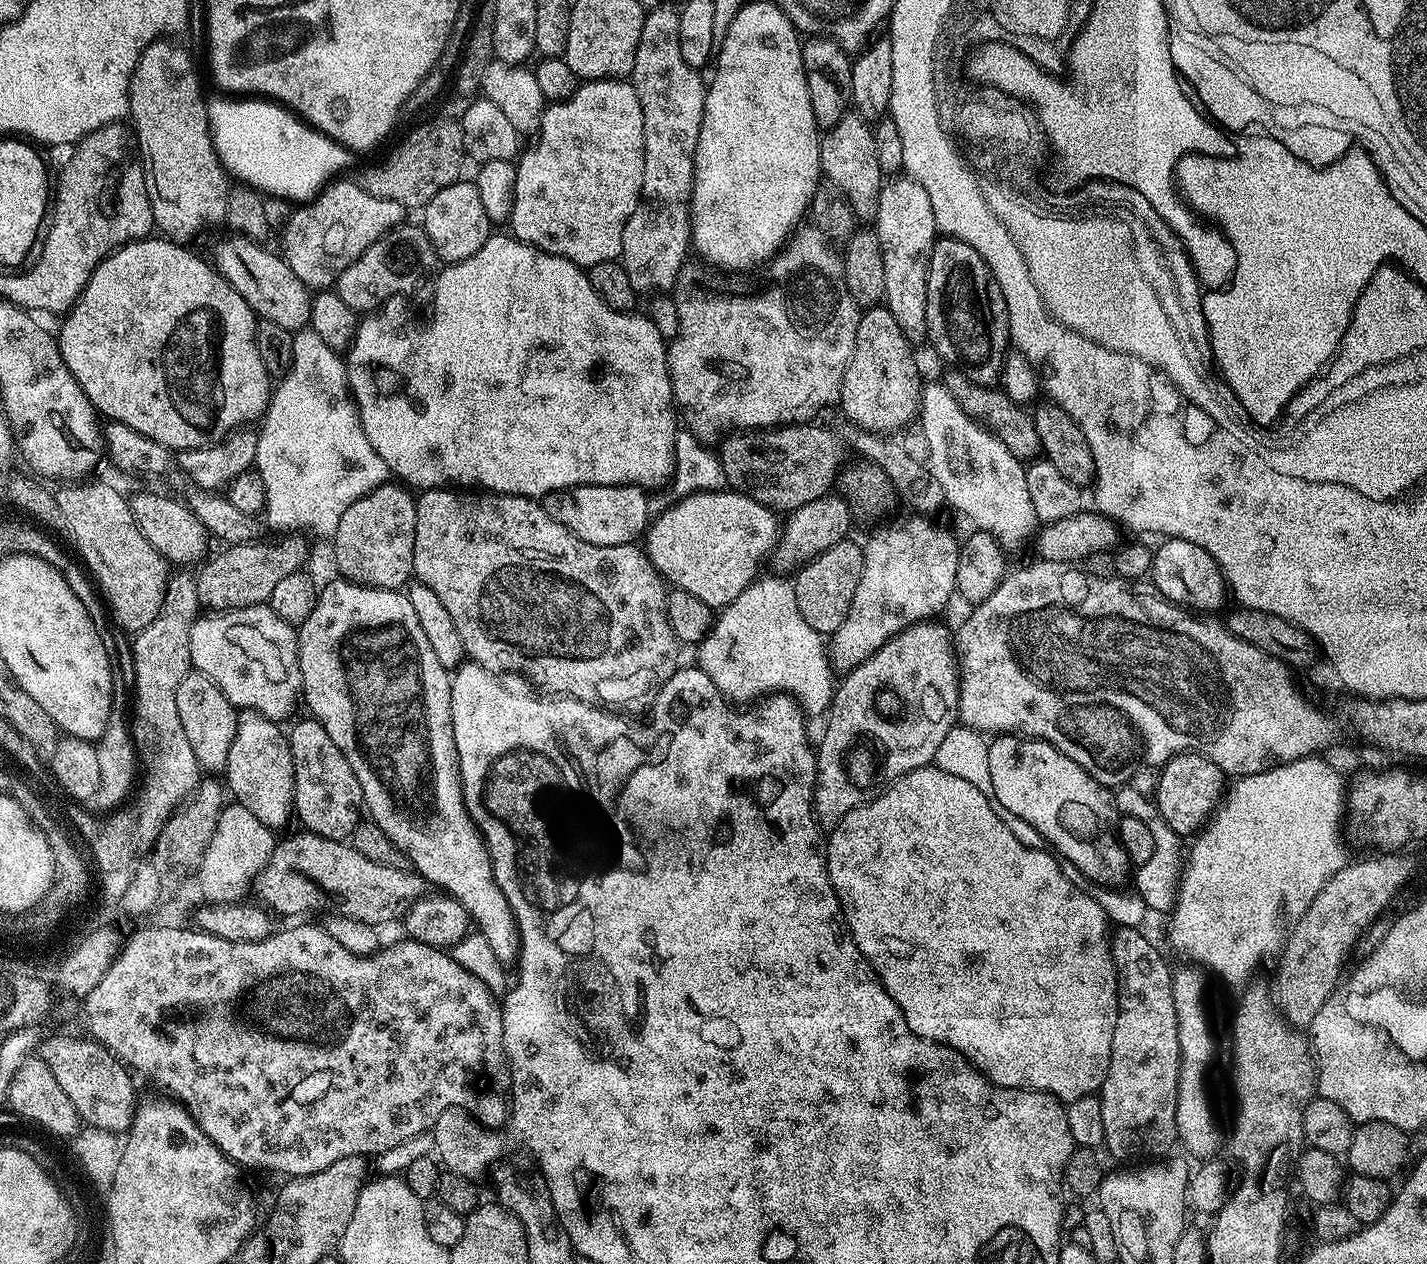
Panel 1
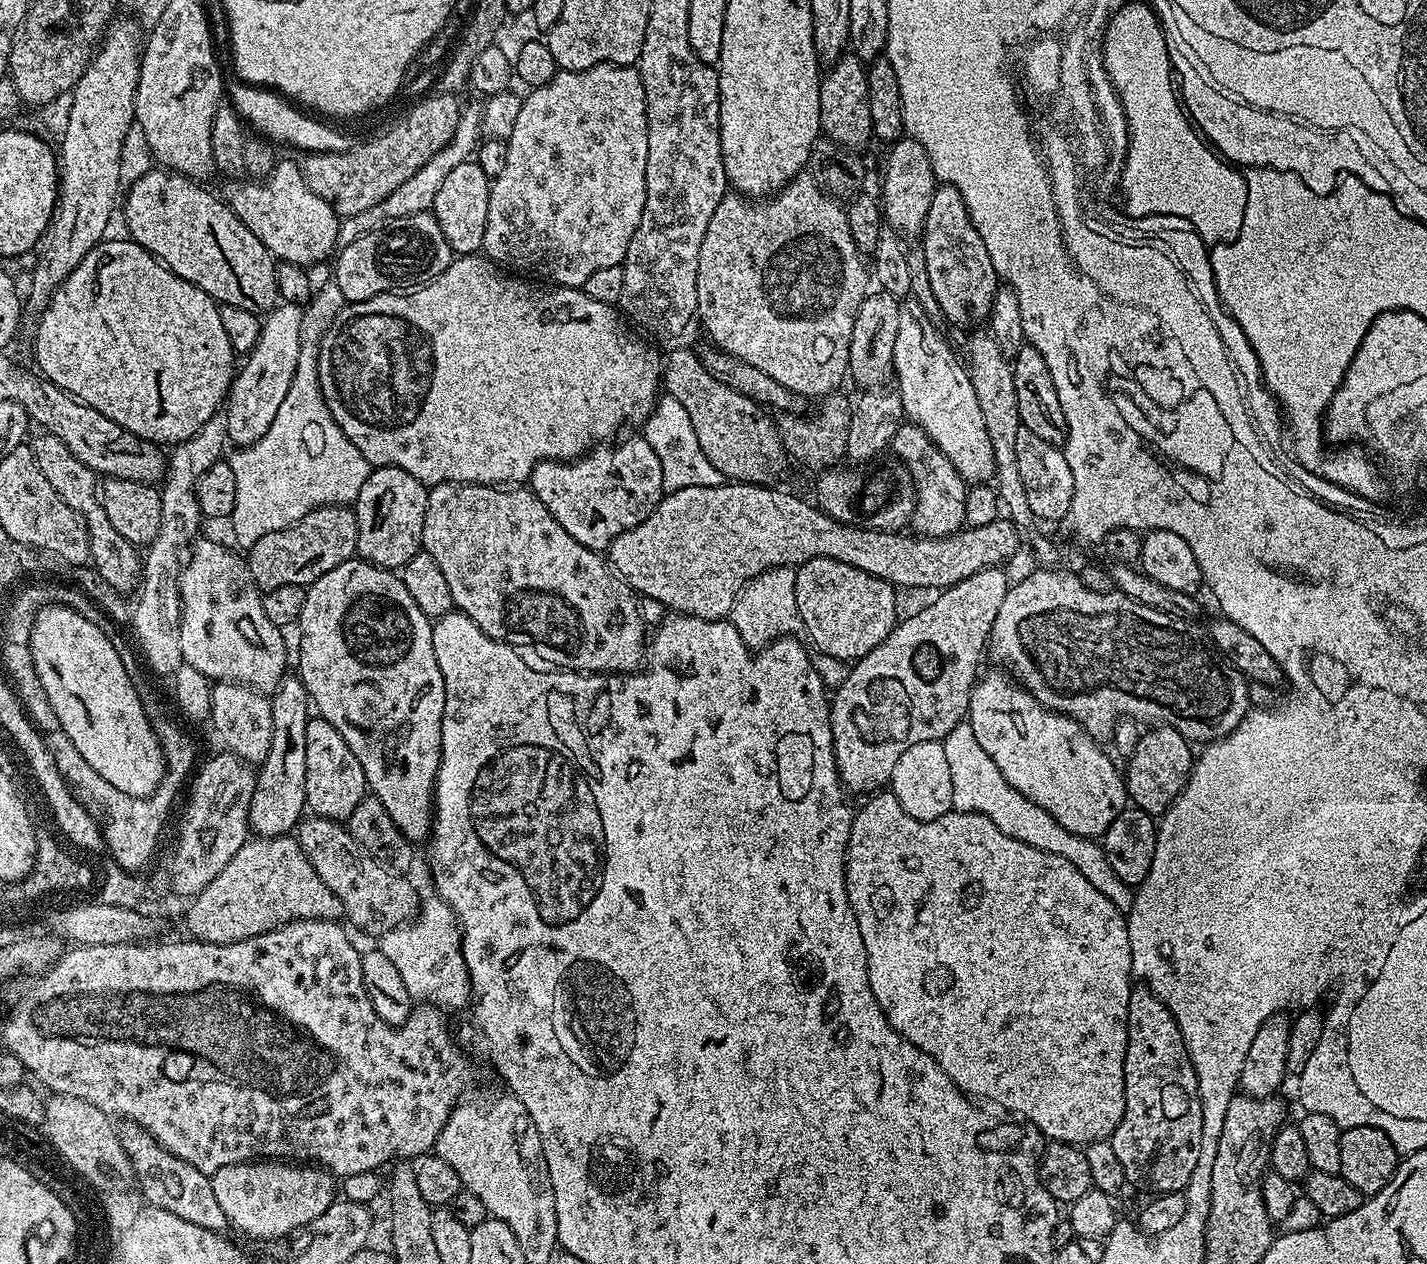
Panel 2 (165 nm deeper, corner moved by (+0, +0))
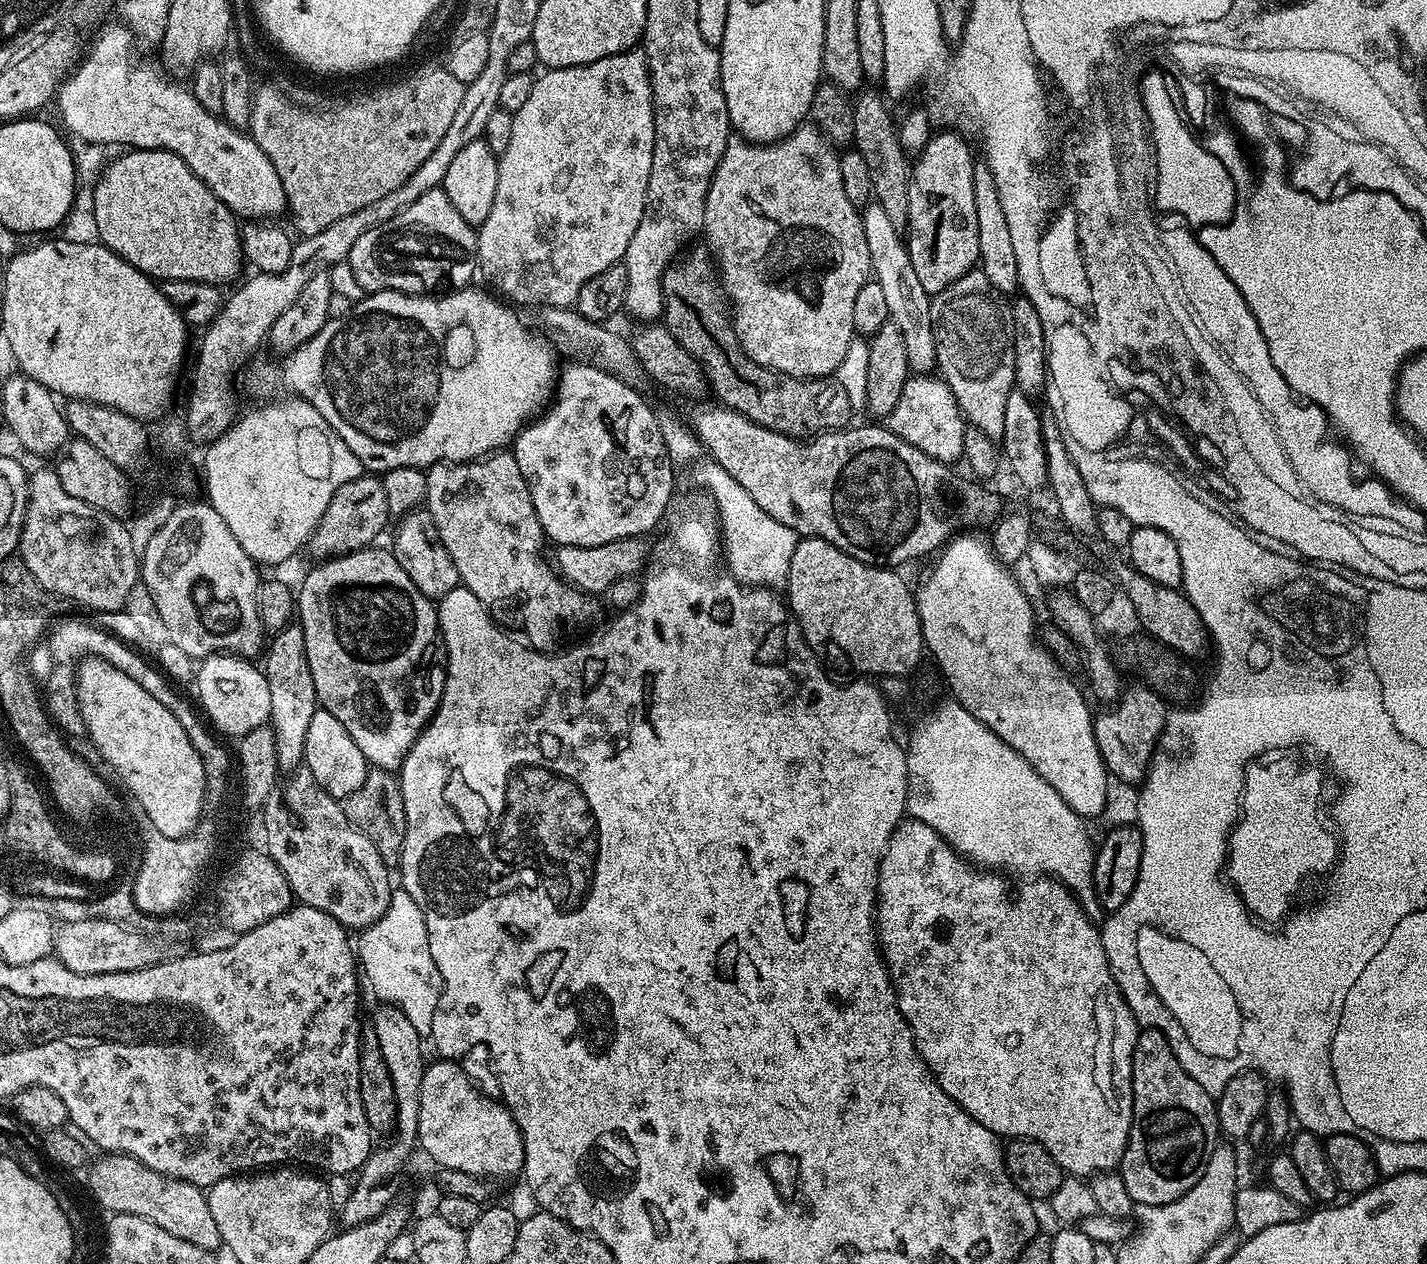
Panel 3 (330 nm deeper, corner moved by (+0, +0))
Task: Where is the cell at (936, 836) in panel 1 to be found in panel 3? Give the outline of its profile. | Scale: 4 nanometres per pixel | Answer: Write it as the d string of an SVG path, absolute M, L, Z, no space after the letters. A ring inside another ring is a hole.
M908 818L897 825L880 857L875 914L878 951L888 965L888 975L896 990L896 1004L910 1026L916 1051L932 1071L938 1086L942 1086L944 1093L966 1110L966 1114L986 1126L986 1130L1001 1138L1019 1138L1040 1144L1068 1176L1091 1178L1097 1173L1111 1173L1119 1169L1132 1129L1132 1055L1138 1035L1136 1019L1114 982L1103 949L1101 929L1083 911L1075 896L1055 879L1032 878L1020 889L1012 888L1007 879L1011 880L1007 875L973 866L920 820Z

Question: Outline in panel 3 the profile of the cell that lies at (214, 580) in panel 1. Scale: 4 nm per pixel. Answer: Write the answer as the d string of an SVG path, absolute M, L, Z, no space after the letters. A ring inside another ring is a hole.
M362 474L346 482L346 486L339 488L334 498L330 498L326 514L322 514L318 526L308 539L306 552L317 556L315 559L320 562L344 556L347 552L359 552L360 549L375 545L379 541L376 539L383 534L388 520L390 521L390 513L383 479L376 474Z

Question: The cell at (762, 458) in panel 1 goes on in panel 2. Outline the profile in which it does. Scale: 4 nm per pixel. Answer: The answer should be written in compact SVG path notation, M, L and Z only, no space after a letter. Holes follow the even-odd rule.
M691 347L676 348L666 356L662 364L662 388L667 395L682 402L690 414L702 453L724 478L741 484L772 486L777 483L784 467L790 464L777 421L771 420L768 417L771 415L761 405L746 398L746 394L730 390L726 382L718 382L718 378L702 366Z

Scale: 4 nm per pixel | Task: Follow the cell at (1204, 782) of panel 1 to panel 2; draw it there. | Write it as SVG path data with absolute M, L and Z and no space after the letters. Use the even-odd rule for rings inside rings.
M1157 724L1147 730L1141 731L1132 756L1127 757L1126 787L1128 799L1135 807L1159 818L1176 801L1178 794L1182 794L1186 782L1192 777L1194 751L1189 740L1170 726Z

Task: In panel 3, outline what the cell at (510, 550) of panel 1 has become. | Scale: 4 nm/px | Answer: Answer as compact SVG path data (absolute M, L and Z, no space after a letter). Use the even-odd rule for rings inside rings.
M497 450L481 459L469 460L467 462L445 462L443 464L434 464L427 469L428 474L428 494L426 497L426 507L430 518L434 518L434 526L438 530L438 538L442 538L442 546L446 546L446 550L450 554L450 558L454 562L454 566L458 566L458 574L460 575L460 584L468 588L474 594L474 598L478 598L478 602L482 602L482 606L487 612L491 612L493 617L505 629L513 630L520 624L520 620L524 623L523 639L527 641L531 647L537 650L552 650L557 647L556 643L560 640L560 628L572 628L575 624L584 624L592 616L592 604L585 593L579 592L572 588L571 585L565 584L555 572L555 569L548 565L540 558L540 551L546 545L546 537L542 526L538 522L538 518L534 514L534 502L530 498L530 490L526 486L526 478L522 478L522 470L518 470L518 462L515 455L508 450Z

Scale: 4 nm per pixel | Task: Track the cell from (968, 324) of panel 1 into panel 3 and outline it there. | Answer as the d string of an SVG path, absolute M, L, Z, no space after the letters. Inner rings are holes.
M940 130L915 157L908 183L906 243L922 290L935 294L980 263L978 210L974 210L974 157L956 130Z

